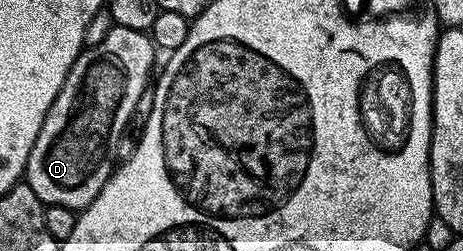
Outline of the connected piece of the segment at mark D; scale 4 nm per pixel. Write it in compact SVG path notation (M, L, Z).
M112 26L109 34L100 43L90 44L80 51L77 61L65 77L63 88L48 109L41 125L41 133L37 133L37 141L29 153L25 182L33 189L33 193L37 193L44 205L67 207L78 213L99 196L116 166L115 150L119 147L119 138L131 123L131 115L141 93L148 90L155 55L157 56L157 48L148 32L116 26Z

